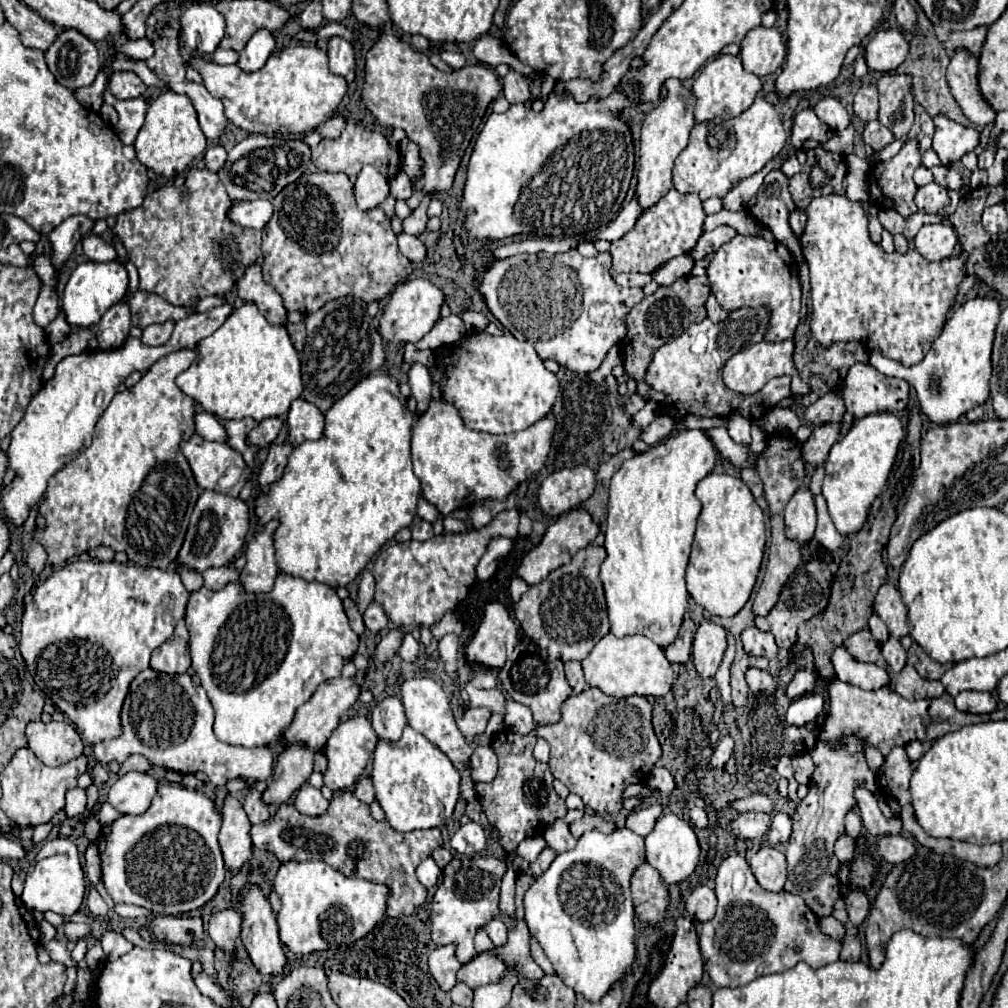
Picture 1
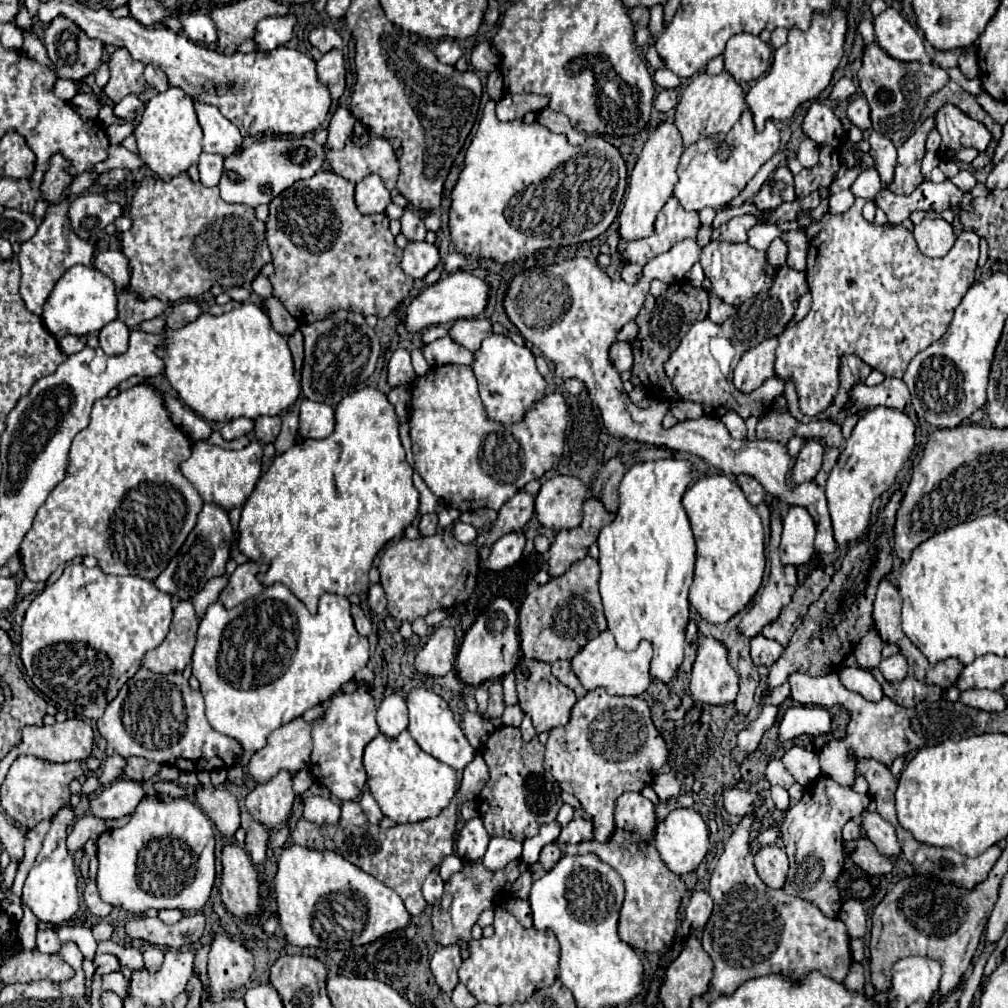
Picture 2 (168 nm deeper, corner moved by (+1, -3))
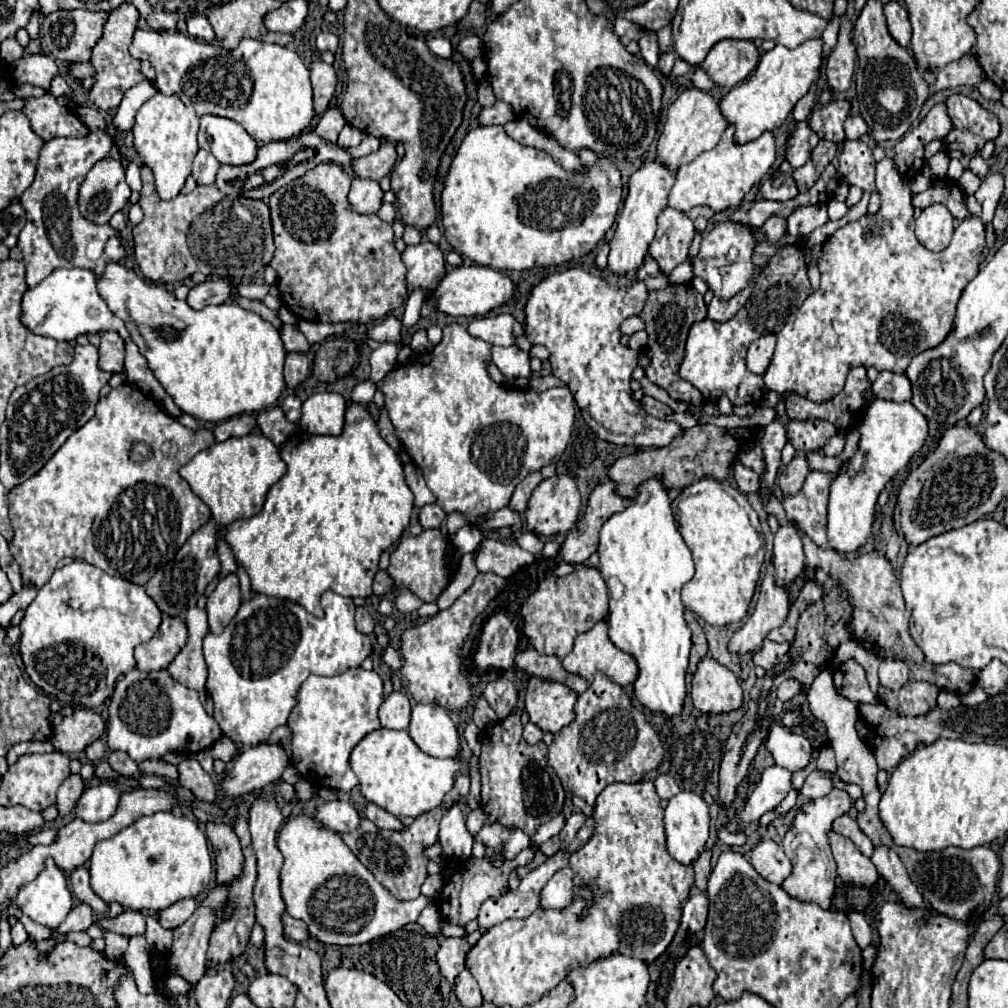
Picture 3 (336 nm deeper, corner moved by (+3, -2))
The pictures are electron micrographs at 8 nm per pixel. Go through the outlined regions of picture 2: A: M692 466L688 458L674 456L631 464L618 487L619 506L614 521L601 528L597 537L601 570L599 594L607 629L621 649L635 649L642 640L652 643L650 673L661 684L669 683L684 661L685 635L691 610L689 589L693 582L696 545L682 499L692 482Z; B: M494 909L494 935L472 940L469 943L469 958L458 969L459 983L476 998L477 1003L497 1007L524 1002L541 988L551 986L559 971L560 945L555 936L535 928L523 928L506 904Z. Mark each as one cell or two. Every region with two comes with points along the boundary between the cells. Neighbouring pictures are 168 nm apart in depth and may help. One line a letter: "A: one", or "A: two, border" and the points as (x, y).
A: one
B: one

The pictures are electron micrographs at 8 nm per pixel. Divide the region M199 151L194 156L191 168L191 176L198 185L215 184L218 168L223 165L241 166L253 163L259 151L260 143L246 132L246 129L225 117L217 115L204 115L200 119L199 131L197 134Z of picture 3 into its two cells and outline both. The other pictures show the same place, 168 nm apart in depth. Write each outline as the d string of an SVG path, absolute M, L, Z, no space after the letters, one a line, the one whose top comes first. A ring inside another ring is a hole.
M217 115L201 117L197 142L218 162L232 166L253 163L260 146L240 123Z
M199 148L192 163L191 176L198 185L215 184L217 171L220 167L221 163L214 158L214 155L205 149Z

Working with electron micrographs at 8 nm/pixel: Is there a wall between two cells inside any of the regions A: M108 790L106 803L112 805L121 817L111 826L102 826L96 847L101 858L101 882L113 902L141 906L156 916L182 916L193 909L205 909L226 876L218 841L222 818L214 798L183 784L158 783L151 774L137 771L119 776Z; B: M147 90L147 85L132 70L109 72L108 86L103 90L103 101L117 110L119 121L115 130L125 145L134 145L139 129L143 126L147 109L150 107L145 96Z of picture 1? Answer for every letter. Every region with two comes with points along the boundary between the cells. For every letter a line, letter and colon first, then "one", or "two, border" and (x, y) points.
A: two, border (159, 783), (153, 793), (150, 804), (143, 812), (140, 814), (121, 814)
B: two, border (107, 87), (120, 99), (144, 95)

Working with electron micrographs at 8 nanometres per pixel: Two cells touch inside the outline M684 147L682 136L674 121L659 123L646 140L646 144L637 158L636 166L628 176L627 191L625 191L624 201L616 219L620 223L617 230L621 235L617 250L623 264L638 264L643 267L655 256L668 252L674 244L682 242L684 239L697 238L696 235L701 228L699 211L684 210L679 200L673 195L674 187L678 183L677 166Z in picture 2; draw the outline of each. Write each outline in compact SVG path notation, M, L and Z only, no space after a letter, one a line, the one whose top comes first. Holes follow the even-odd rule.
M674 121L659 123L646 140L636 166L628 176L627 191L616 219L620 223L617 230L624 240L639 240L652 235L656 217L666 201L672 197L678 183L677 166L684 147Z
M672 195L657 215L651 236L639 240L624 240L622 237L619 239L617 250L620 254L620 260L625 265L638 264L638 266L643 267L655 256L668 252L674 244L682 242L684 239L696 239L699 228L701 228L699 211L684 210L679 200Z

